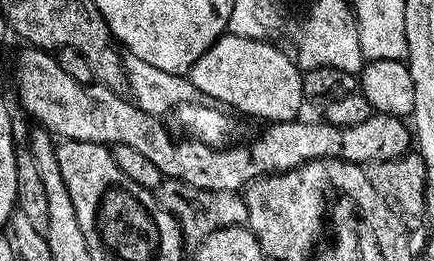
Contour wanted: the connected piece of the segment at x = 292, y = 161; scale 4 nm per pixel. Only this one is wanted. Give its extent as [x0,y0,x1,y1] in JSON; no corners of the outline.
[16,45,414,193]

